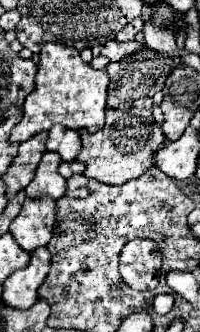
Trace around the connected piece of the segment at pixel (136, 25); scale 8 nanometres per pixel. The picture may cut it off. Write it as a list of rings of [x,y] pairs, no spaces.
[[[136,18],[136,20],[132,20],[130,24],[126,24],[118,34],[116,34],[116,40],[120,40],[120,42],[124,42],[124,40],[134,40],[134,36],[142,30],[142,18]]]

